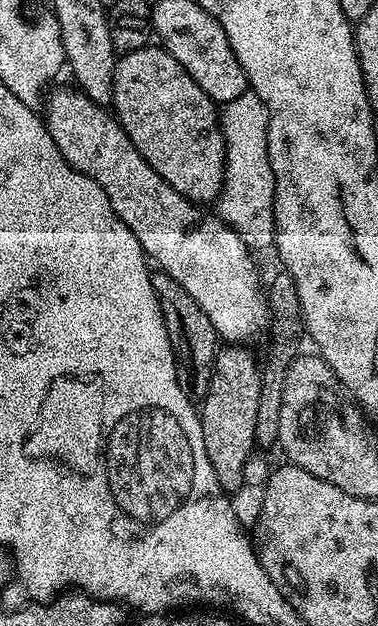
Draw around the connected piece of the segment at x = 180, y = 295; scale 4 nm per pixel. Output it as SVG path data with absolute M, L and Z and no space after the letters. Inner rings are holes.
M155 270L150 280L162 310L164 325L168 329L168 341L172 345L180 389L192 389L196 385L201 400L208 393L208 385L212 381L214 372L214 357L220 350L216 329L212 321L208 321L208 313L204 313L204 309L200 309L200 305L196 305L196 301L192 301L192 297L188 297L188 293L184 293L184 289L176 285L176 281L172 281L172 277Z

